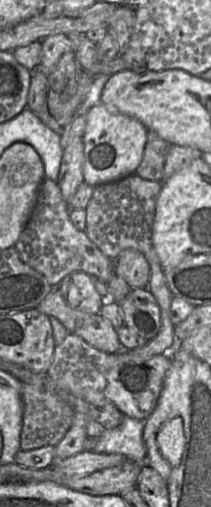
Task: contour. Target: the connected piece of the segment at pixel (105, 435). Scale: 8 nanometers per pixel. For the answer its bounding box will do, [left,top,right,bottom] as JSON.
[92,416,145,464]

